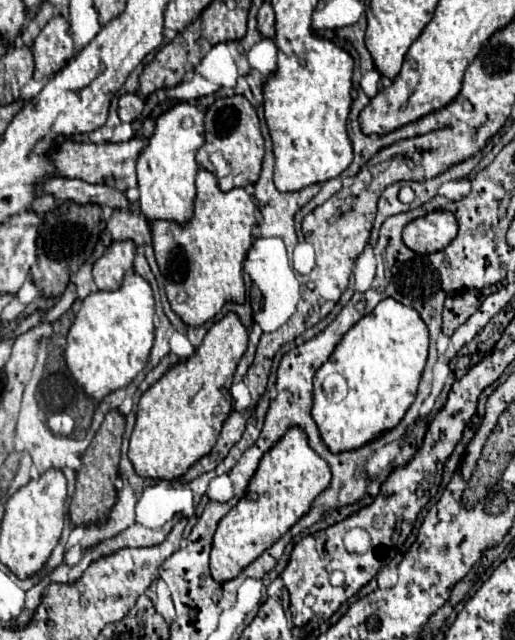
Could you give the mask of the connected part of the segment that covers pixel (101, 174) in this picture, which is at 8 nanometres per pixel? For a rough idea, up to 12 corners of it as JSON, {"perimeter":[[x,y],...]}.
{"perimeter":[[148,138],[122,144],[62,140],[58,176],[136,186],[136,160]]}

